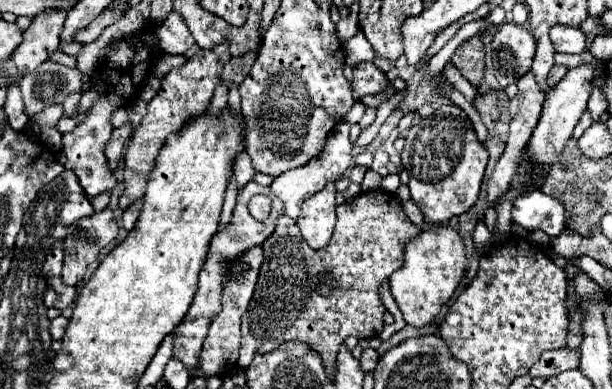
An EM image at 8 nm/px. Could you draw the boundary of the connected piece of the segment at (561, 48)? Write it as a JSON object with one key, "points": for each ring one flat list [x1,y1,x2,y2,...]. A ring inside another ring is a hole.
{"points":[[551,27,551,41,557,53,583,53,587,37,581,29,575,27]]}

